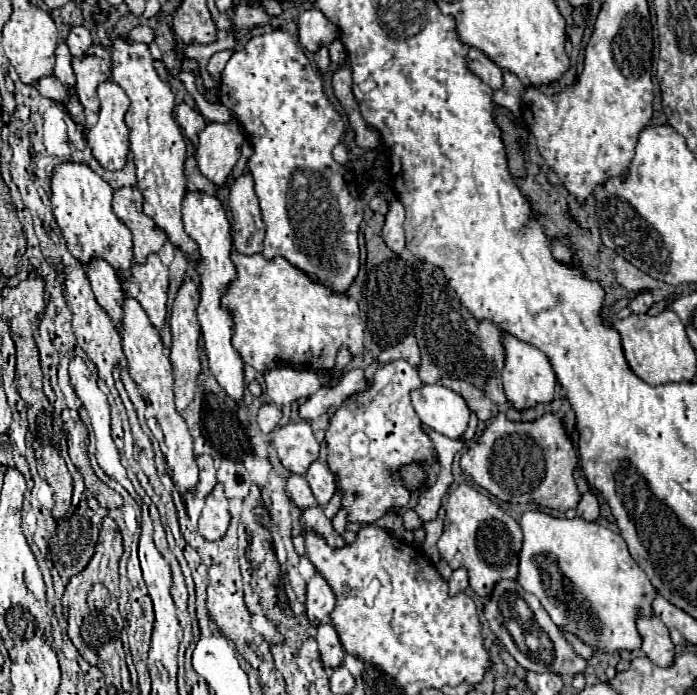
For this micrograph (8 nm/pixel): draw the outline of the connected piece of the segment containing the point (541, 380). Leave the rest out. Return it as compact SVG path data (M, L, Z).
M502 332L502 344L504 344L504 370L502 370L502 382L506 390L506 398L510 404L514 404L518 410L532 408L536 404L548 404L554 400L556 390L556 372L552 370L552 364L548 362L548 356L540 350L528 346L526 342L520 342L508 332Z

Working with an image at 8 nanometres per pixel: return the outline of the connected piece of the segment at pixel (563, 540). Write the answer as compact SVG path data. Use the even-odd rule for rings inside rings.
M524 512L520 518L520 528L524 532L524 542L520 550L518 582L526 592L534 594L540 600L540 604L556 622L556 626L576 634L580 640L592 646L598 646L598 650L602 652L638 650L642 640L640 640L640 634L636 632L634 620L638 616L652 614L650 604L656 598L656 590L648 582L644 570L640 570L632 560L622 536L614 534L606 526L600 526L596 522L586 522L578 516L568 520L568 518L552 518L550 514L544 514L544 512ZM554 566L556 566L556 572L564 578L562 596L552 594Z

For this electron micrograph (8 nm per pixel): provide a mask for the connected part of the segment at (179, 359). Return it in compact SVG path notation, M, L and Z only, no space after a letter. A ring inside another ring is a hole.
M186 278L178 288L172 310L170 310L170 330L172 330L172 346L170 346L170 364L174 374L174 396L176 396L176 410L182 412L194 398L196 378L200 372L200 358L198 358L198 340L200 340L200 326L196 322L196 306L200 302L198 286Z

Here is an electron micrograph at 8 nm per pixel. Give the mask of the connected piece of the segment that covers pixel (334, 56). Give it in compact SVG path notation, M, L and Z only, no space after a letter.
M334 40L328 48L330 48L330 60L334 64L344 64L346 62L346 50L344 50L344 44L340 40Z

